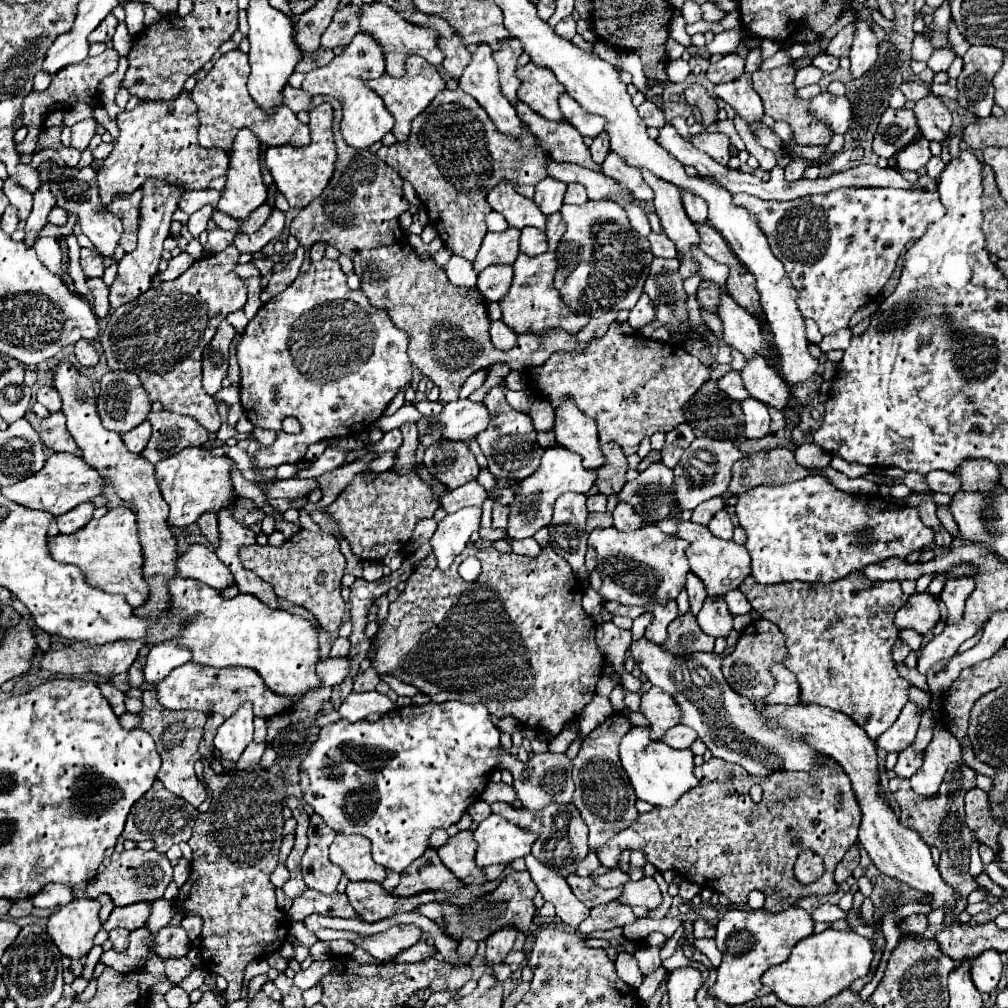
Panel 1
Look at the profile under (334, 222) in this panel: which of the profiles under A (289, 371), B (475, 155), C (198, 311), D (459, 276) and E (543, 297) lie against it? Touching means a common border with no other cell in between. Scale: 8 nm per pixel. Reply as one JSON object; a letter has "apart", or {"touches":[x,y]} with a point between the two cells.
{"A":{"touches":[392,321]},"B":{"touches":[390,166]},"C":"apart","D":{"touches":[453,283]},"E":{"touches":[554,329]}}

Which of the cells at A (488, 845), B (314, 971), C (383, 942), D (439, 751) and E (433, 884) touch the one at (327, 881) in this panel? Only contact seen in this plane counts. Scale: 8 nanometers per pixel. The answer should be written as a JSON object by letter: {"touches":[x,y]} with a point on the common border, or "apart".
{"A":"apart","B":"apart","C":"apart","D":{"touches":[325,823]},"E":"apart"}

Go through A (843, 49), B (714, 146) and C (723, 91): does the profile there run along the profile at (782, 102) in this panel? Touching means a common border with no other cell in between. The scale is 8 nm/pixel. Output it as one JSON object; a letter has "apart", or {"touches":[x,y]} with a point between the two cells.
{"A":"apart","B":"apart","C":{"touches":[757,93]}}

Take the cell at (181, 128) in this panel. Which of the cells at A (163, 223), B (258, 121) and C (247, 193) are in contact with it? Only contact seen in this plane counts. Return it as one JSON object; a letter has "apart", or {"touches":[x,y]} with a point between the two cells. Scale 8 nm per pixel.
{"A":{"touches":[163,179]},"B":{"touches":[199,127]},"C":{"touches":[228,164]}}

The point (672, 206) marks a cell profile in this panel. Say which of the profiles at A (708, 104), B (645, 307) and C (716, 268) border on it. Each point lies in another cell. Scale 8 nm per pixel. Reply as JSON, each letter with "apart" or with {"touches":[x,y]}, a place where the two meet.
{"A":"apart","B":"apart","C":{"touches":[695,257]}}

